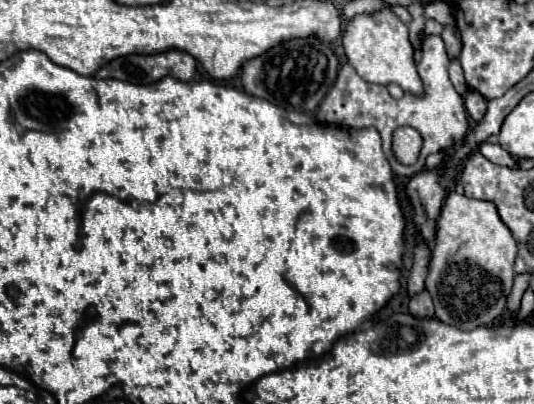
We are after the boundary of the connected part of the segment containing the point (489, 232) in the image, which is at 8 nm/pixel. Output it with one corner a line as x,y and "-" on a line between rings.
454,191
448,193
436,225
436,257
432,249
432,263
426,277
436,317
460,329
490,325
504,311
514,281
516,241
510,229
502,223
490,201
470,199

